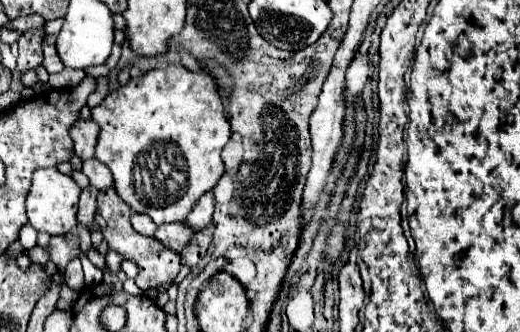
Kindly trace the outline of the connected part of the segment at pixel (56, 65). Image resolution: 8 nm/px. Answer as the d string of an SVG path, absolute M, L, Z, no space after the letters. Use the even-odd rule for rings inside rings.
M44 43L42 49L44 49L42 67L44 67L48 73L60 73L64 67L62 67L62 61L58 59L56 51L54 51L54 43Z

